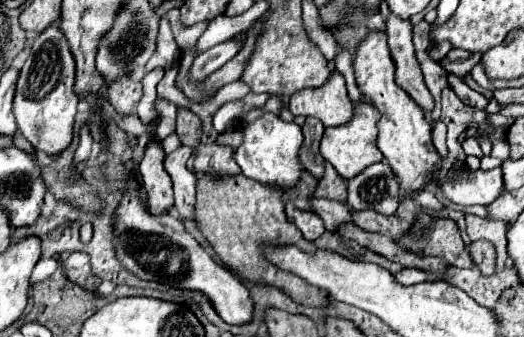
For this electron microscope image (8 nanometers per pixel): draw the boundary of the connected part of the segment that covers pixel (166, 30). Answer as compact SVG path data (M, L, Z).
M165 16L161 18L161 28L159 28L159 38L157 38L157 52L153 58L147 62L145 72L151 72L153 68L169 68L173 62L177 62L181 56L181 48L173 40L173 32Z

